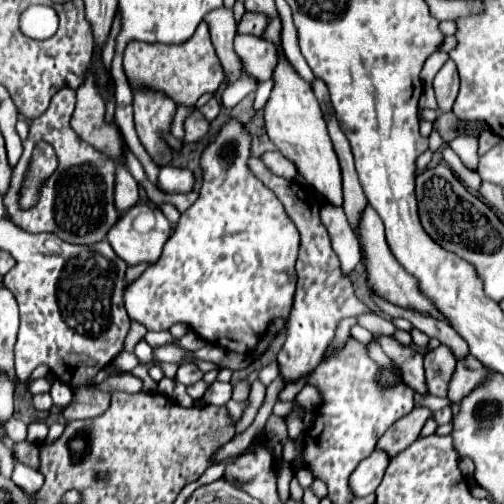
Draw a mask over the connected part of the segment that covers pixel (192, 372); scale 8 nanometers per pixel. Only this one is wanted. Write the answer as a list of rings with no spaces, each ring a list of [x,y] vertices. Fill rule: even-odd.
[[[184,364],[184,366],[180,366],[178,372],[176,372],[176,380],[178,380],[180,384],[184,384],[184,386],[190,386],[190,384],[202,380],[202,376],[204,376],[204,374],[202,374],[202,370],[198,370],[196,364]]]

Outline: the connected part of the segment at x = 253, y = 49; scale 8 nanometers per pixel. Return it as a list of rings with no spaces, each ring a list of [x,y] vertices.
[[[244,34],[244,36],[236,36],[234,48],[244,68],[242,76],[252,78],[258,84],[272,78],[272,68],[276,68],[276,62],[278,62],[276,48],[272,42]]]

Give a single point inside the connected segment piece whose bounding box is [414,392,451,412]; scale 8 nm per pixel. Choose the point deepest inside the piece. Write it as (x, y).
(434, 403)

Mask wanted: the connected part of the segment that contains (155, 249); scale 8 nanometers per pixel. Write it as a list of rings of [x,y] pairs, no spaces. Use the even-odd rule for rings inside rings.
[[[142,204],[130,208],[124,216],[120,216],[120,220],[108,232],[110,246],[128,266],[144,264],[144,262],[150,266],[156,264],[156,260],[160,258],[162,248],[172,232],[170,222],[166,220],[166,216],[158,208],[154,208],[154,214],[156,214],[154,230],[150,230],[148,234],[136,232],[132,228],[132,222],[140,212],[146,212],[146,210],[150,210],[150,208],[142,206]]]

